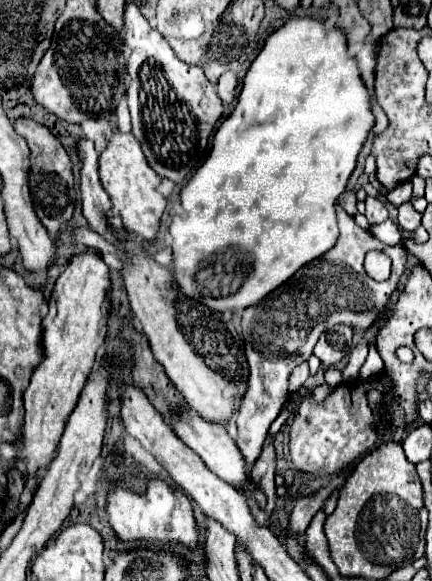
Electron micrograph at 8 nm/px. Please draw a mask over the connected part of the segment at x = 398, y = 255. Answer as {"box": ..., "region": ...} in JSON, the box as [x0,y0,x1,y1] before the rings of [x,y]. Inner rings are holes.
{"box":[235,205,407,469],"region":[[[337,205],[335,209],[339,223],[339,239],[335,247],[315,261],[303,265],[287,283],[269,293],[261,303],[245,309],[245,323],[241,323],[241,327],[245,357],[249,363],[249,379],[237,415],[235,443],[241,455],[245,455],[245,463],[249,463],[249,469],[253,469],[257,455],[261,455],[269,425],[281,413],[281,407],[287,399],[287,377],[293,367],[311,357],[319,335],[329,327],[345,323],[353,329],[359,327],[359,331],[367,331],[373,323],[377,323],[387,311],[387,303],[397,291],[399,279],[405,271],[407,253],[403,247],[381,243],[369,231],[361,229],[353,221],[353,217],[343,211],[341,205]],[[373,249],[385,251],[393,261],[391,277],[383,283],[371,279],[363,267],[365,255]]]}

